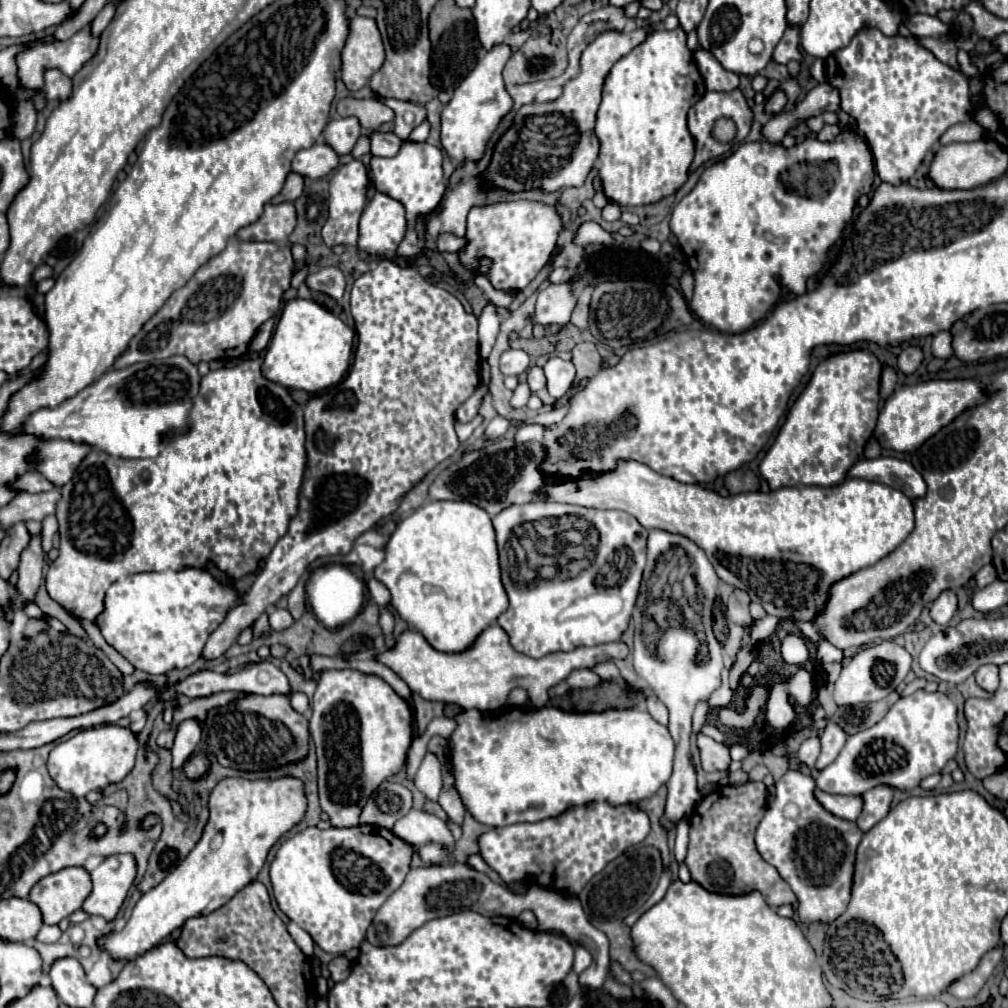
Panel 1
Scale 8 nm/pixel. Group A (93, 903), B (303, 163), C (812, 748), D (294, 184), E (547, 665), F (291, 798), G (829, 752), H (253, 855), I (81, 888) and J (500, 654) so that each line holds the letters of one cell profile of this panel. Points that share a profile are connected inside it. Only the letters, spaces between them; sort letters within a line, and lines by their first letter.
A
B
C
D
E J
F H
G
I

